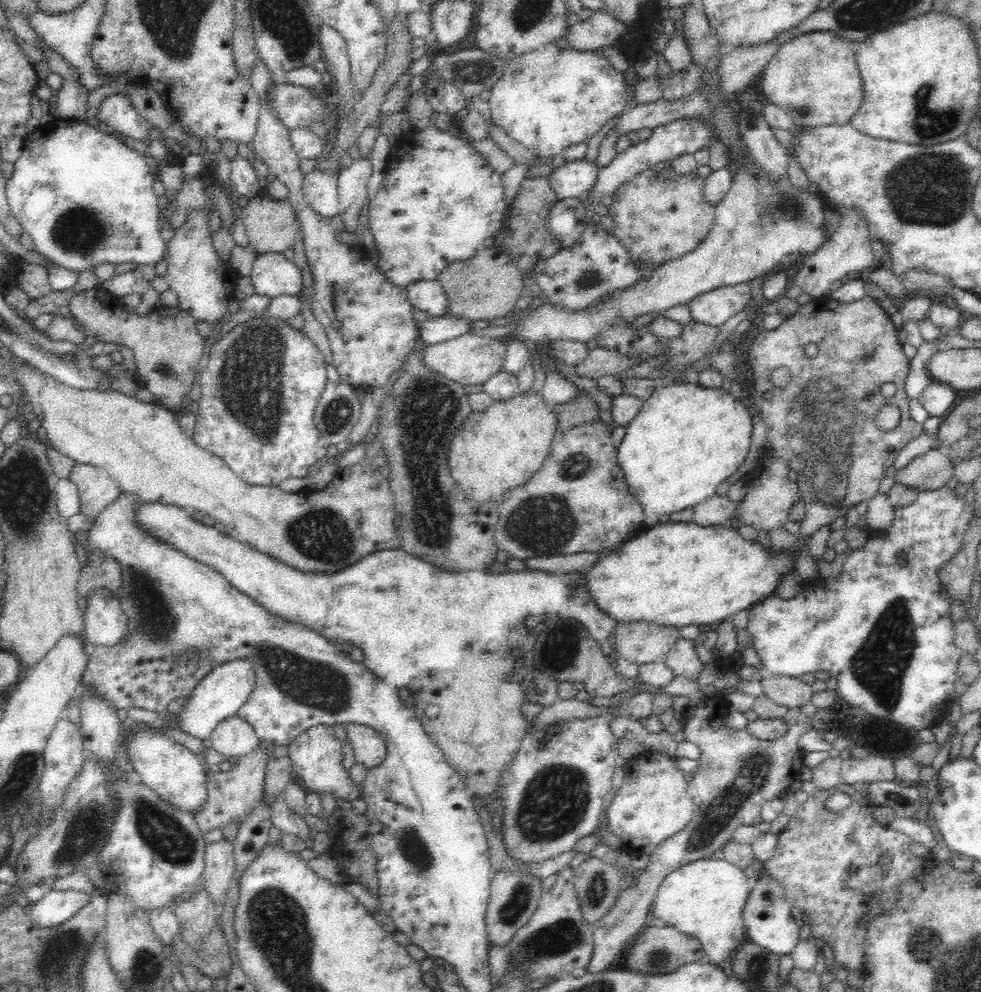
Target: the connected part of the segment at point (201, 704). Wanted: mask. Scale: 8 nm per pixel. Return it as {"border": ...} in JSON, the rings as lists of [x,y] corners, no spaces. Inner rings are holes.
{"border":[[[247,658],[231,660],[214,666],[193,688],[178,716],[178,722],[174,722],[175,727],[200,740],[211,738],[212,731],[220,722],[236,715],[240,707],[244,706],[255,684],[255,664]]]}

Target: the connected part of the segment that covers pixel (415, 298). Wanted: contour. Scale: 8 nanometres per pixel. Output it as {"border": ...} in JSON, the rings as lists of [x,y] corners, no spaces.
{"border":[[[436,279],[412,282],[405,290],[414,310],[427,312],[431,317],[447,314],[448,298]]]}

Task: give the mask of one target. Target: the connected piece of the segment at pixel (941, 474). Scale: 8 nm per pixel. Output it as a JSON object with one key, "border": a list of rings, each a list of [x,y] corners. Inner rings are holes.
{"border":[[[944,448],[930,449],[897,470],[892,480],[918,491],[936,490],[944,486],[952,474],[955,474],[955,470],[952,461],[948,461]]]}

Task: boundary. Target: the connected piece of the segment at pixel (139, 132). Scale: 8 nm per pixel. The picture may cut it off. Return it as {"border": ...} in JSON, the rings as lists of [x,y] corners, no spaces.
{"border":[[[108,95],[99,103],[96,118],[126,138],[149,142],[150,123],[139,114],[127,97]]]}

